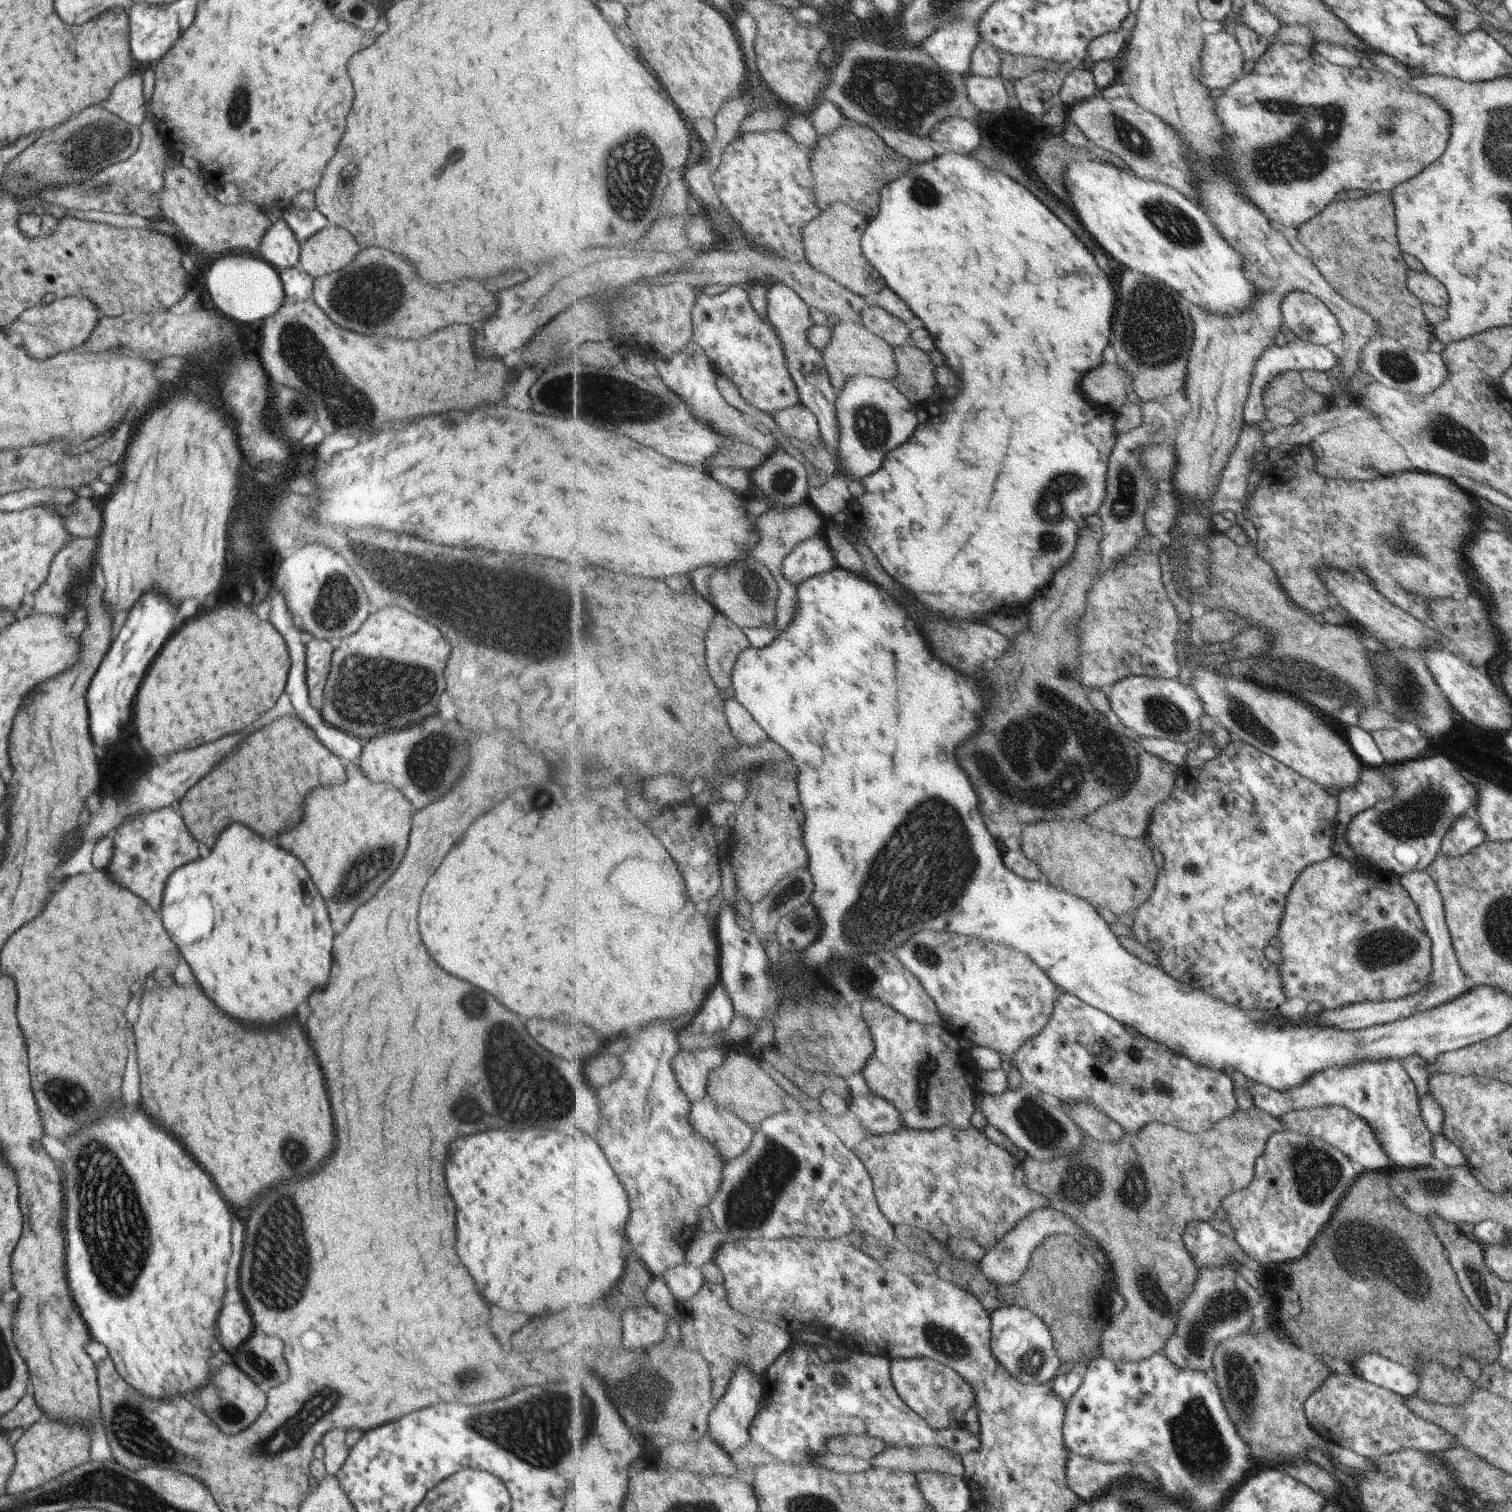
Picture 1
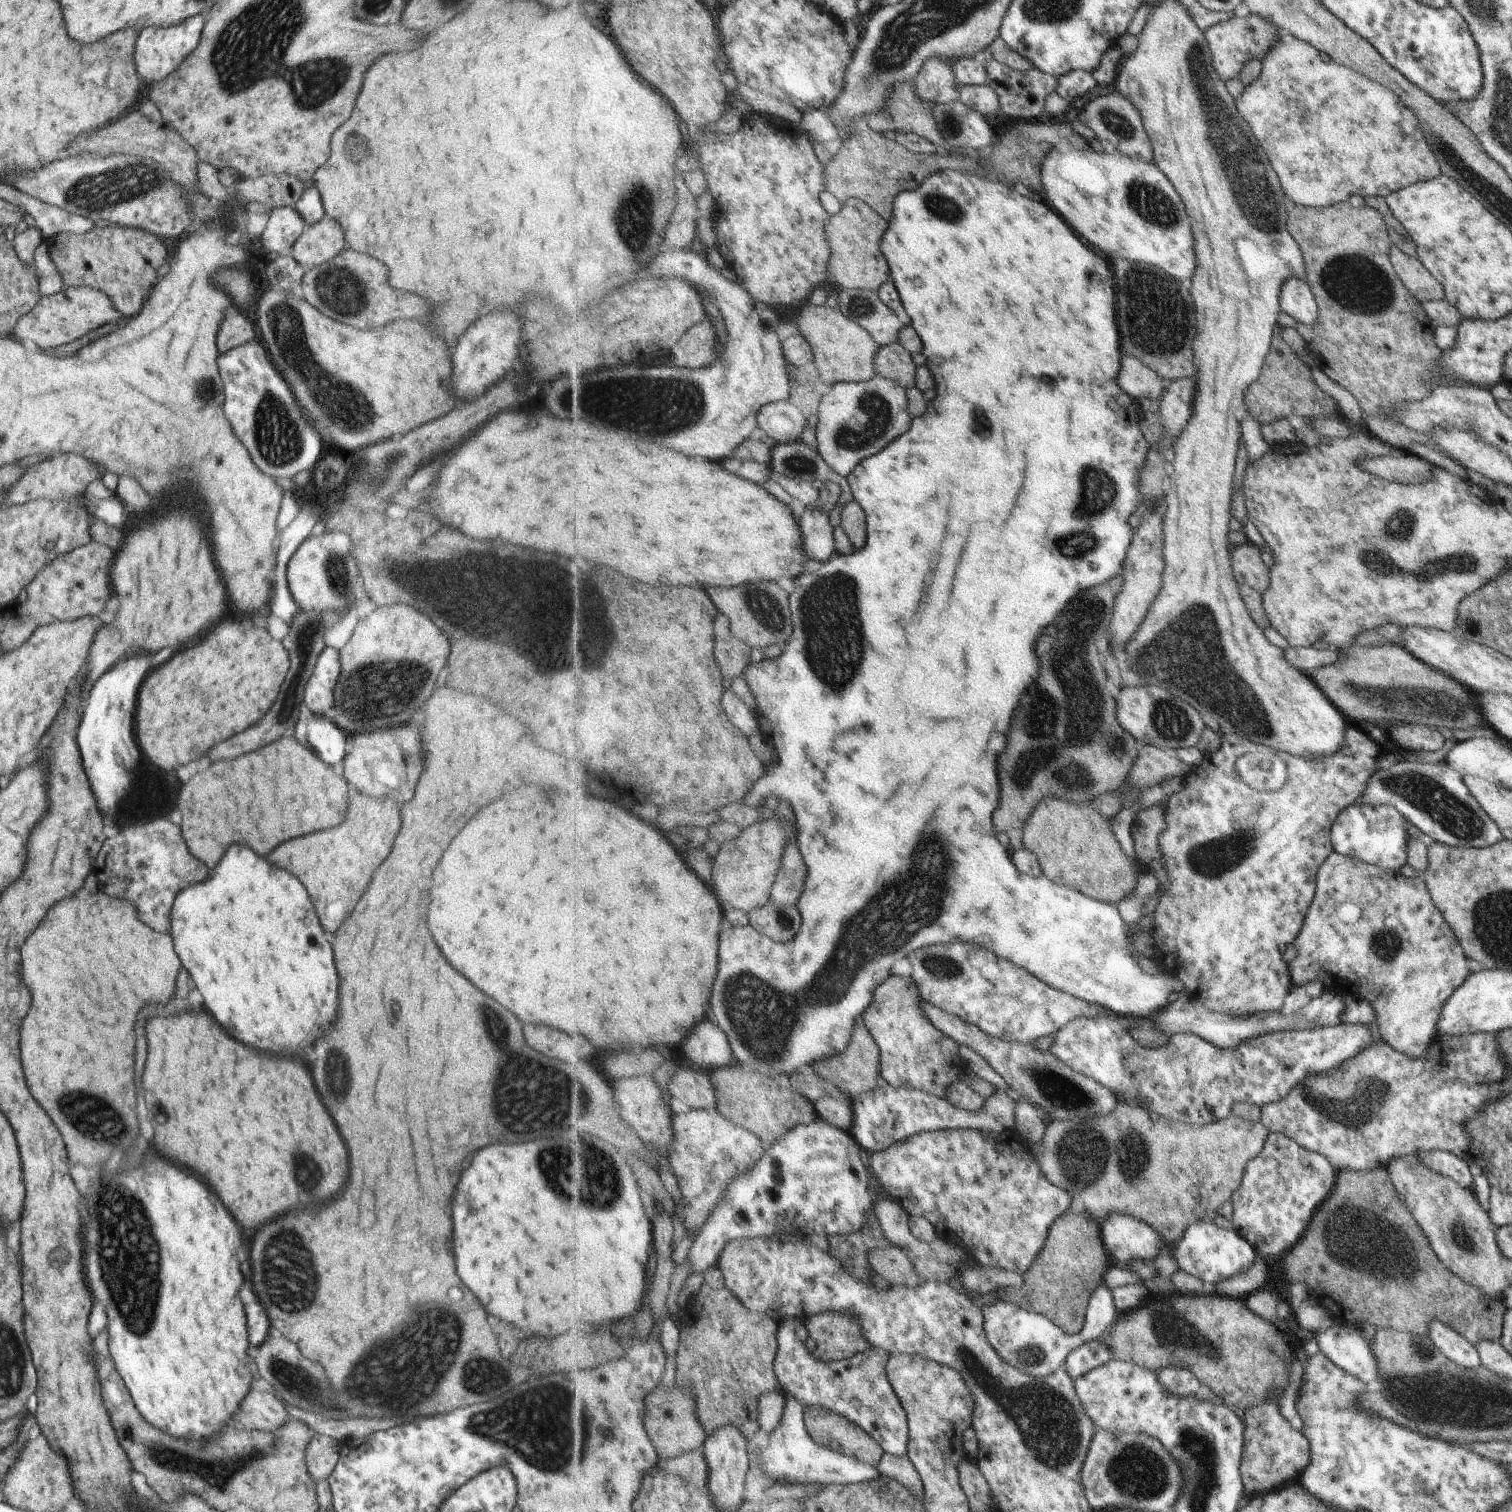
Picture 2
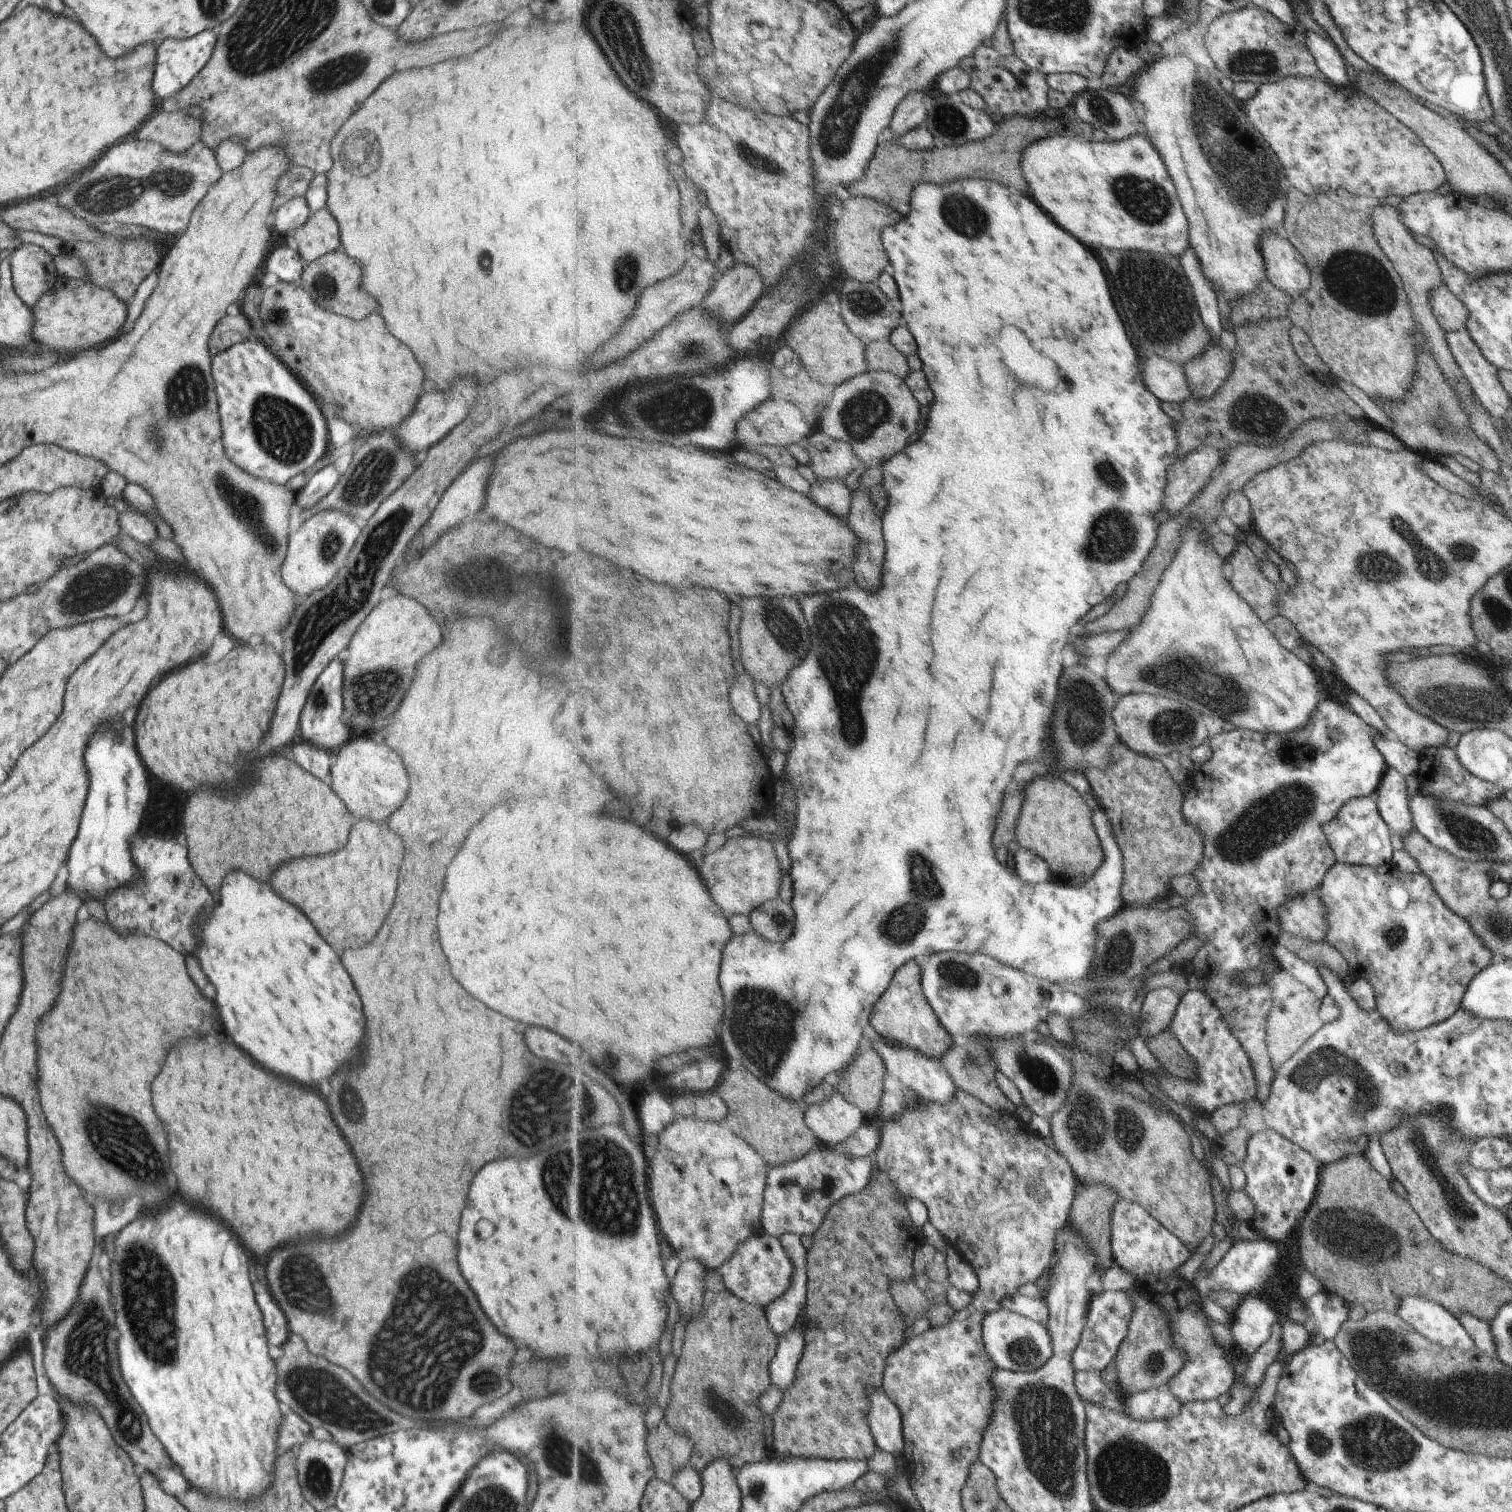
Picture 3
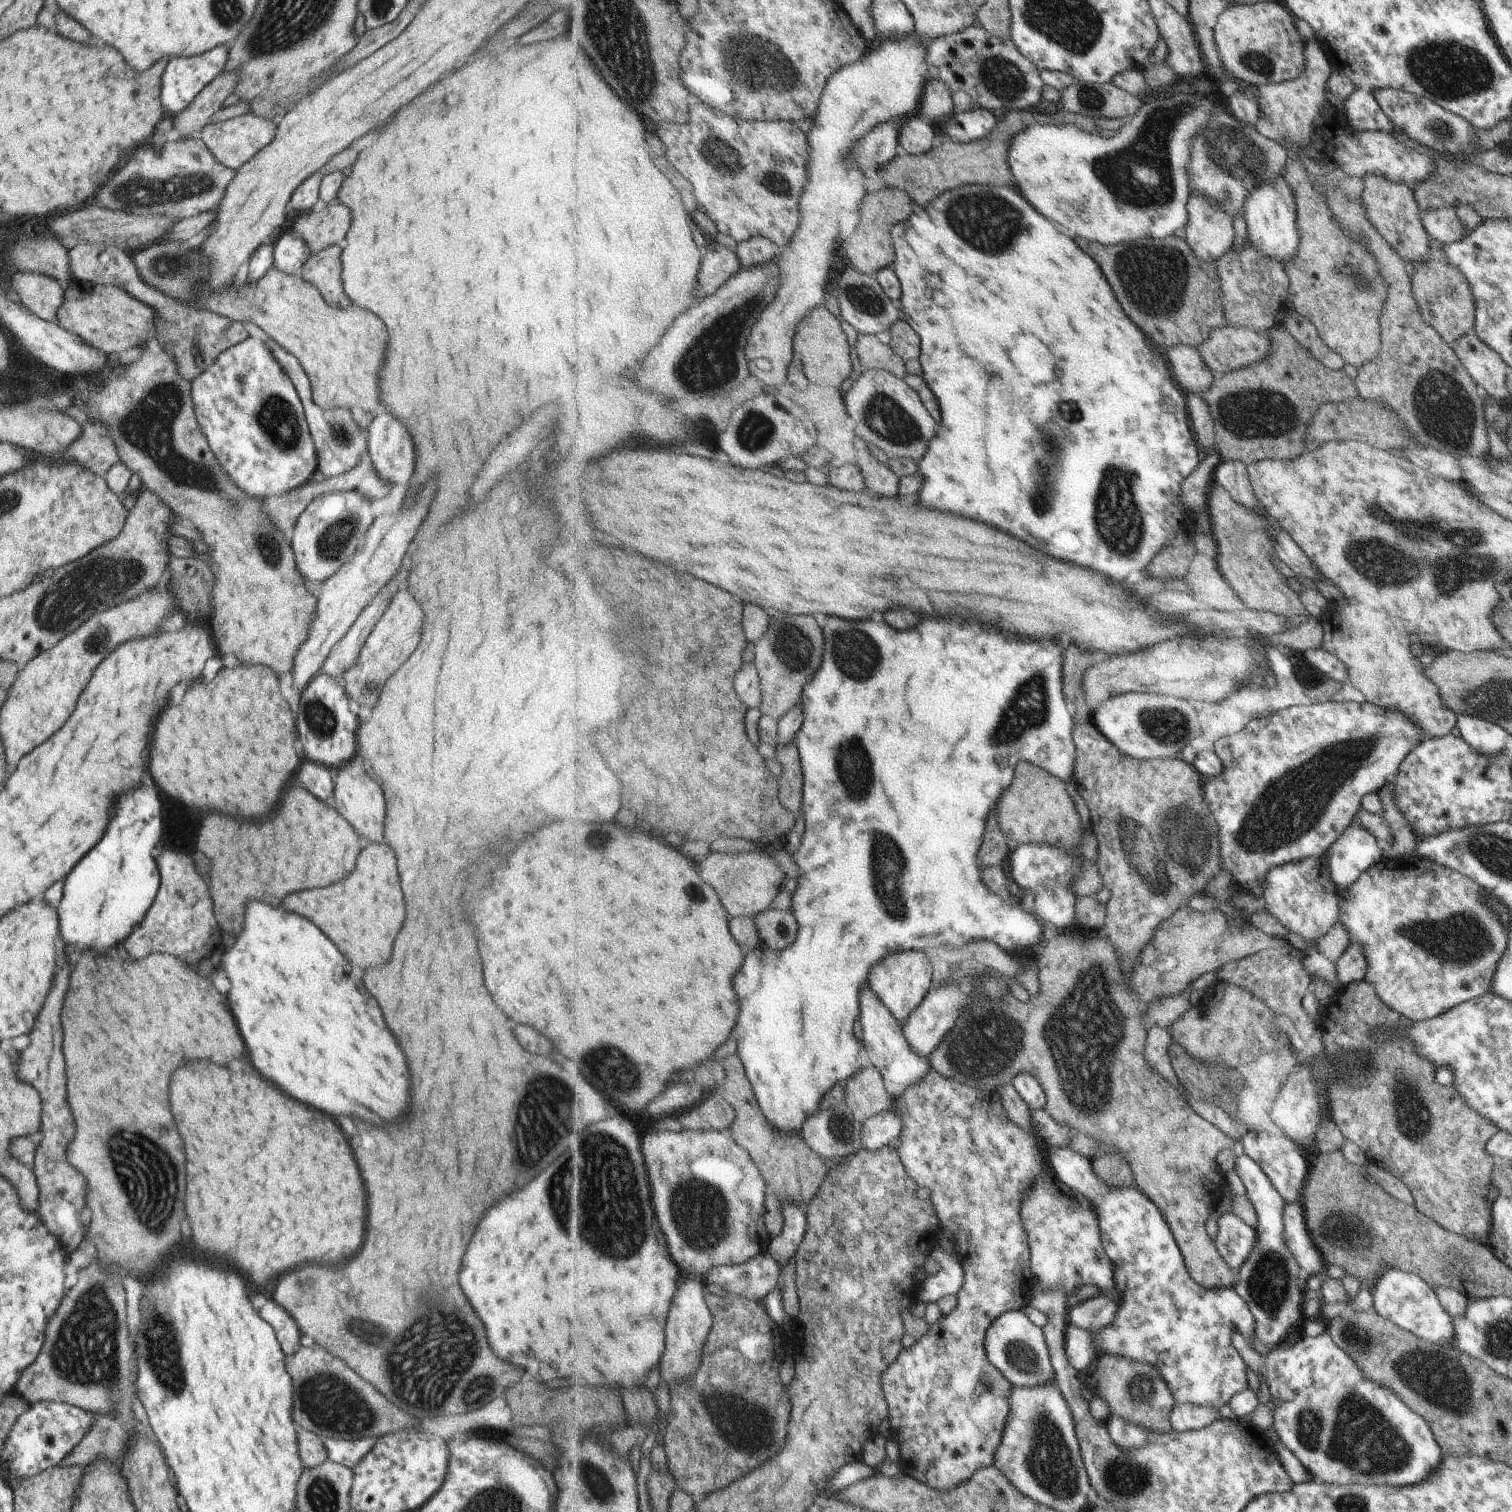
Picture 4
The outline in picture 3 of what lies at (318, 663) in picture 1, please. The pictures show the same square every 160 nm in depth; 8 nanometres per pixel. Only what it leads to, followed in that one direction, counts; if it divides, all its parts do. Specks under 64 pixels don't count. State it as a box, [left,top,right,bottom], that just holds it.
[298,657,353,754]

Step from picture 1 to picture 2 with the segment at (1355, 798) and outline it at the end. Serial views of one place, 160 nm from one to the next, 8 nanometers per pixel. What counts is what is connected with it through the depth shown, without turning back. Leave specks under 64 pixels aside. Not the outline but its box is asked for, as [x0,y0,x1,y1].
[1355,761,1502,847]

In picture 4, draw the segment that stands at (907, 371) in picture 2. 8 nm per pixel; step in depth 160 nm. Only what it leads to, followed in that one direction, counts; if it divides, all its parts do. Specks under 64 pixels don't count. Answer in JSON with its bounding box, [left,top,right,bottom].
[856,333,908,379]

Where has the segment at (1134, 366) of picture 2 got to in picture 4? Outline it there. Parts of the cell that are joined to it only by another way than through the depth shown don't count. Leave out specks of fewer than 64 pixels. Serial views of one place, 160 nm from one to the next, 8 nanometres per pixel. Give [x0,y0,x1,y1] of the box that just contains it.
[1165,345,1218,394]

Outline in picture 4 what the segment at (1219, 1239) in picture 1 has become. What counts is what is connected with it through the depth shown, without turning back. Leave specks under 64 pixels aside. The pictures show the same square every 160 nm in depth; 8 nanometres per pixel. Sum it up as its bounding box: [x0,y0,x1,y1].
[1052,1147,1254,1408]

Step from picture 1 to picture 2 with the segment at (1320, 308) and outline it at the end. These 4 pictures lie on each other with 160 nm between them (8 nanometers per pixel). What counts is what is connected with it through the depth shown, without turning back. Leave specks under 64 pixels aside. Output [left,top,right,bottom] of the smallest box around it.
[1279,279,1317,325]

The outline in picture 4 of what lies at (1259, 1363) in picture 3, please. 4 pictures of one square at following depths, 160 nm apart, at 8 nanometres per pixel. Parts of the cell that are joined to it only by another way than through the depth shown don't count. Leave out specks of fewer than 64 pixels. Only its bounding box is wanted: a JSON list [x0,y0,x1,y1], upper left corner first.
[1235,1152,1301,1349]

